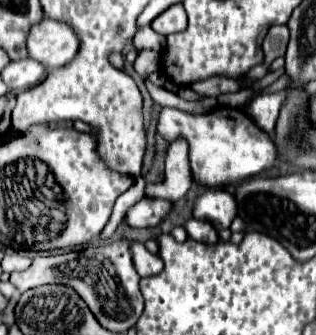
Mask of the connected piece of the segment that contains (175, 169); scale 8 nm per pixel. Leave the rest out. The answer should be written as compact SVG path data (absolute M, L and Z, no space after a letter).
M185 140L171 142L165 160L165 180L156 184L147 184L145 196L157 196L157 198L177 202L187 194L191 184L193 182L191 182L191 170L187 162L187 144Z

